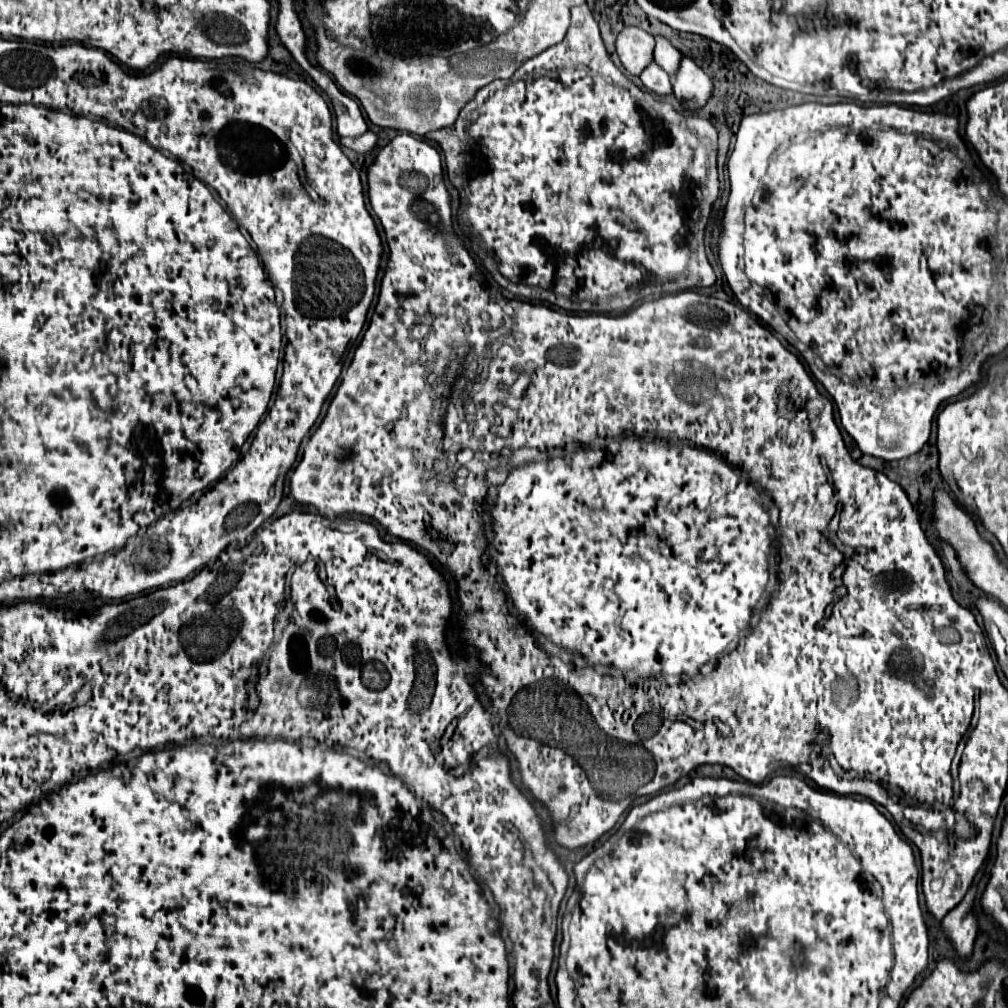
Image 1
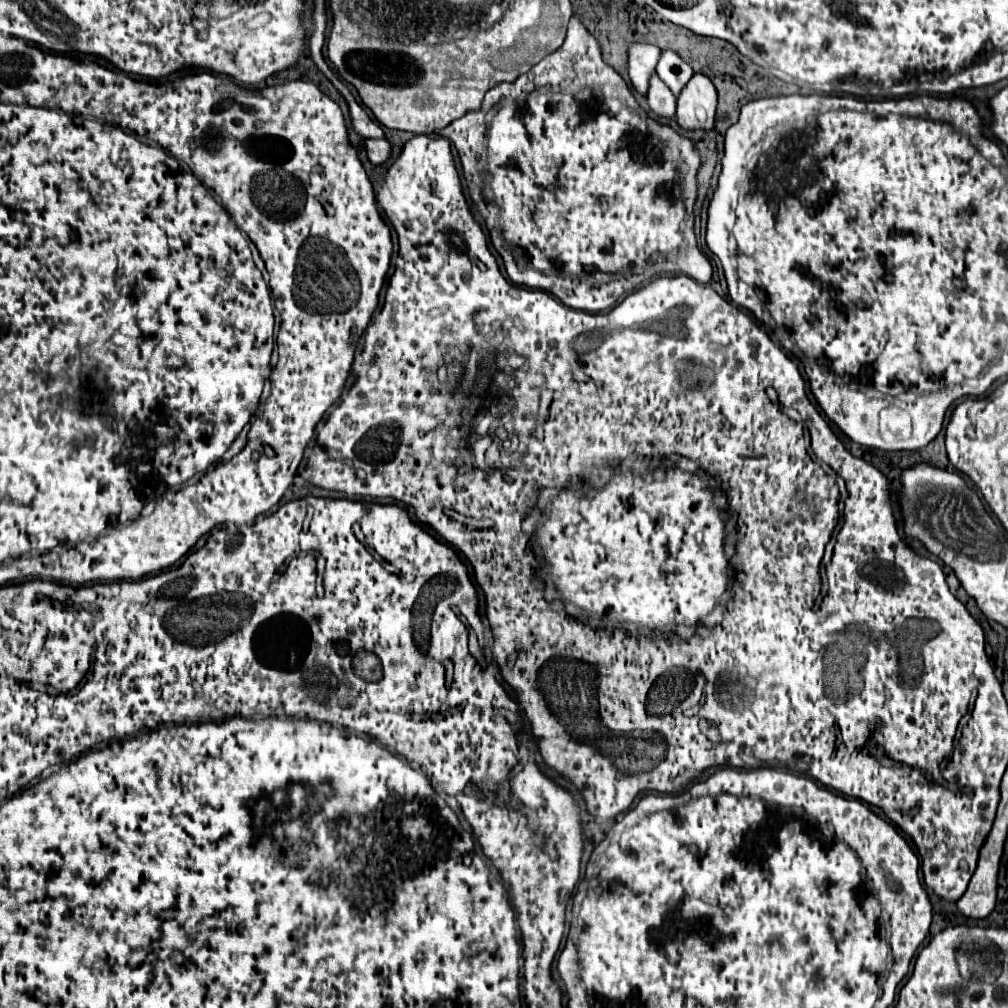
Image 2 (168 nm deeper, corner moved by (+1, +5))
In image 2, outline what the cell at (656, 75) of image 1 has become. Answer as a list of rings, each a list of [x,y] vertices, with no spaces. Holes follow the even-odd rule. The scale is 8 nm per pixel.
[[[654,75],[650,79],[648,105],[650,105],[652,113],[656,113],[658,117],[670,119],[676,113],[676,97],[670,95],[670,89],[666,89],[666,85],[662,85],[662,81],[660,81],[658,75]]]

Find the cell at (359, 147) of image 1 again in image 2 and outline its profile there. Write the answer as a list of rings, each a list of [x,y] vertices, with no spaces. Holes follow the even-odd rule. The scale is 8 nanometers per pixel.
[[[366,139],[366,153],[374,165],[382,165],[390,159],[392,147],[386,139]]]

